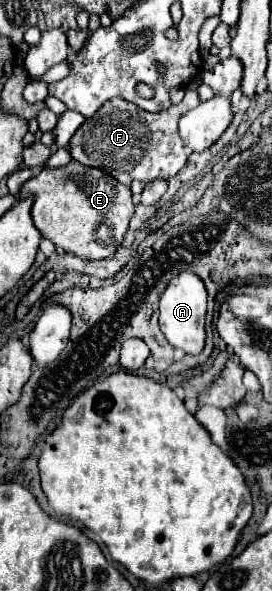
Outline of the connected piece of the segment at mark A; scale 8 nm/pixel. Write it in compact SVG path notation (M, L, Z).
M181 273L169 283L159 301L159 327L165 339L189 355L199 355L205 347L205 315L207 315L207 289L195 273Z

